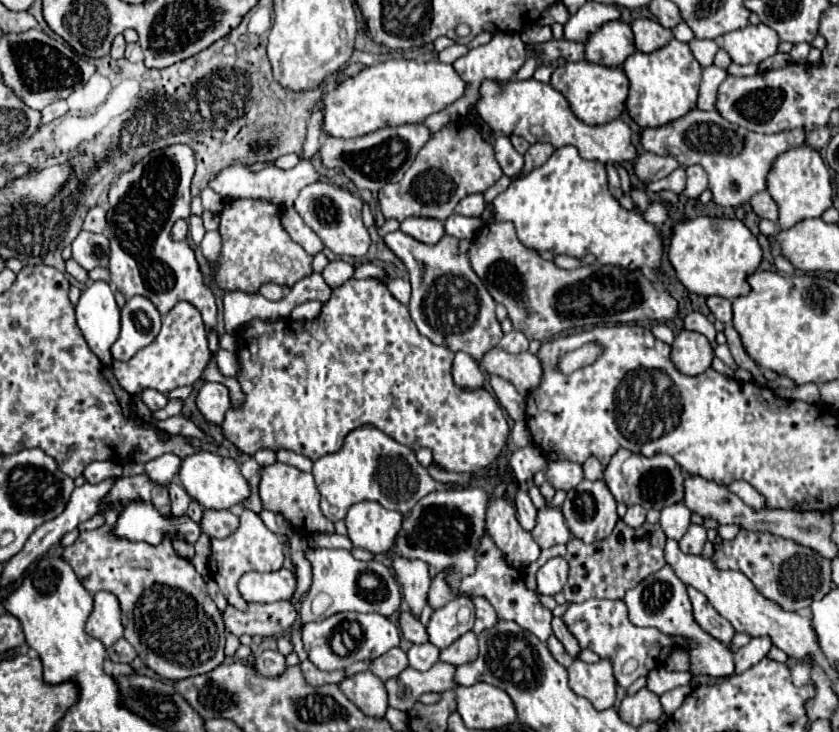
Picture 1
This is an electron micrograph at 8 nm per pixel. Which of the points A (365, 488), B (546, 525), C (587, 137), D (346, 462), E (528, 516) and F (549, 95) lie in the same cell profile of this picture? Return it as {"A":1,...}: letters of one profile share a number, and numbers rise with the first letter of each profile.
{"A":1,"B":2,"C":3,"D":1,"E":4,"F":3}

